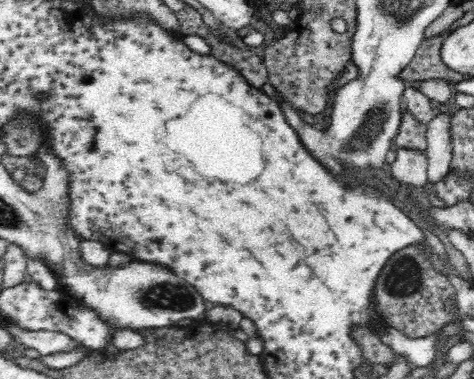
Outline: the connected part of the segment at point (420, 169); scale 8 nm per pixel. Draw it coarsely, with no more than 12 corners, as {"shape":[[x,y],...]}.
{"shape":[[398,147],[391,176],[399,184],[422,187],[426,152]]}

